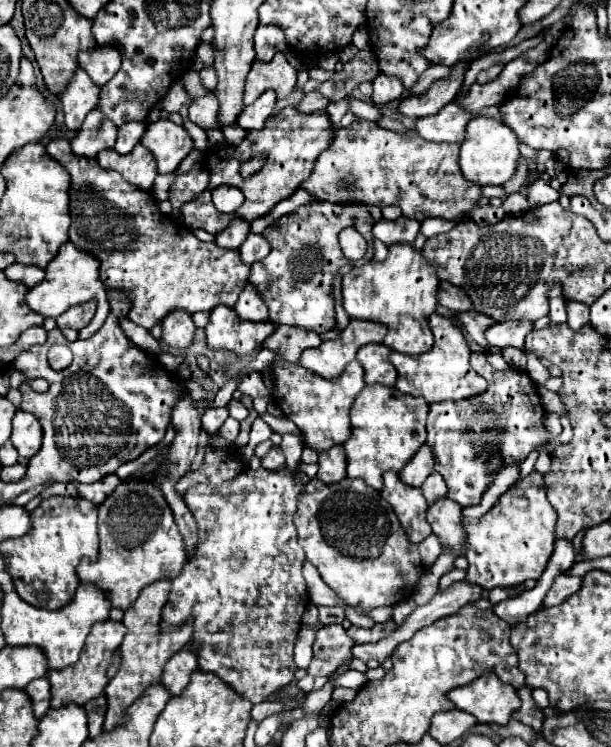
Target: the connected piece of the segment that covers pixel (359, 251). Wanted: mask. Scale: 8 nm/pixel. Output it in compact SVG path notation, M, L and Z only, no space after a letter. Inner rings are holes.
M340 234L340 248L344 252L344 256L352 262L360 260L366 254L366 240L360 238L360 234Z

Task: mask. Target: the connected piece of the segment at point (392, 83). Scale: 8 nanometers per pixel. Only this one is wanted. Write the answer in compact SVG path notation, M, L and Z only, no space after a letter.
M380 74L380 76L372 82L372 86L374 86L372 104L376 104L376 106L394 102L394 100L402 98L402 94L404 94L402 82L398 82L398 78L390 78L390 76L384 76L384 74Z

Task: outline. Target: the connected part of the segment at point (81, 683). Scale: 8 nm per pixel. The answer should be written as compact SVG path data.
M106 620L100 622L98 626L92 626L90 638L86 638L86 646L82 648L82 658L78 658L78 662L74 666L66 666L66 670L50 670L48 672L48 680L52 686L52 708L60 708L64 704L78 704L84 706L88 700L98 698L106 684L106 668L116 652L116 648L122 644L122 638L126 634L126 626L122 622L114 622L114 620Z

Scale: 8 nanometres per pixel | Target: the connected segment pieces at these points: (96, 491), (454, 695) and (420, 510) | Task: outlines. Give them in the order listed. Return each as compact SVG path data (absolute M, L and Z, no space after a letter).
M108 474L106 478L102 478L102 480L94 482L94 484L80 484L78 486L78 494L82 498L88 498L90 502L94 502L98 506L98 504L102 504L112 494L112 490L118 484L120 484L120 478L116 474Z
M488 670L474 682L450 690L448 698L458 710L474 714L482 724L506 724L520 706L516 688Z
M386 472L384 488L380 494L394 508L410 542L420 544L424 538L432 534L430 524L426 522L426 500L420 488L412 488L400 482L398 472Z

